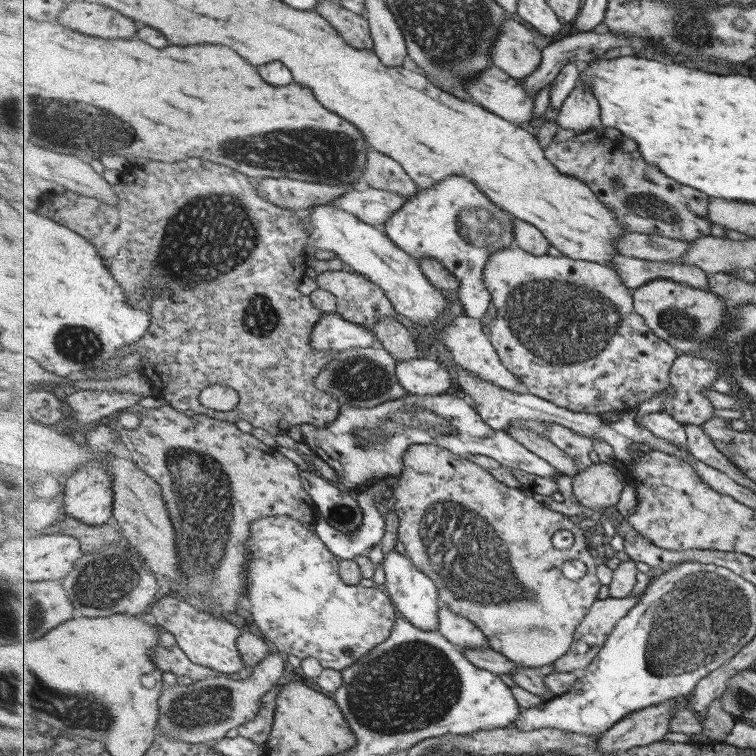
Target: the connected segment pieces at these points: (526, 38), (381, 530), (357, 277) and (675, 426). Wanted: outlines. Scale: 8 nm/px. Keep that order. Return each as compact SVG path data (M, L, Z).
M507 19L493 43L491 62L516 79L535 73L542 63L542 51L535 46L535 32L517 20Z
M380 482L374 485L369 492L359 494L357 498L363 511L361 526L351 534L344 533L331 526L327 521L320 519L316 524L317 534L325 544L340 559L349 559L351 556L363 556L371 552L385 536L385 516L375 504L376 499L382 501L381 491L385 490L387 483Z
M350 269L333 270L333 272L323 272L318 274L317 284L319 289L333 293L337 297L337 312L349 322L363 325L368 329L376 329L376 322L381 317L394 317L398 312L391 299L385 294L383 288L371 282L365 276L355 273Z
M665 411L643 415L638 418L645 427L654 432L659 438L671 441L684 449L688 448L688 436L682 422L674 419Z

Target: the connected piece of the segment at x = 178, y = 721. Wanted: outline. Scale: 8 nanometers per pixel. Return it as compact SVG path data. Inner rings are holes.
M275 652L264 658L249 678L211 677L194 681L189 686L176 685L170 690L163 690L159 699L161 729L157 727L157 734L192 743L212 743L224 739L229 730L239 730L246 722L257 720L263 698L267 692L277 688L279 678L285 674L283 668L283 654Z

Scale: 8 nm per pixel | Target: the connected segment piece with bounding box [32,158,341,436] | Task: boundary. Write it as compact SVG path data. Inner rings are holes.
M188 159L179 162L161 162L160 160L150 160L145 165L129 165L127 169L120 172L121 181L113 185L114 192L117 193L117 206L111 206L95 197L86 197L73 191L64 189L43 189L38 192L35 199L32 200L35 212L40 216L48 217L53 221L59 222L67 228L76 231L80 236L87 238L99 251L99 255L104 258L104 263L112 272L113 277L125 289L125 296L131 306L148 310L151 313L151 326L141 342L137 344L129 344L121 346L116 356L110 358L108 363L103 364L100 369L93 369L89 374L102 374L108 372L115 373L115 369L119 364L119 360L129 356L129 354L143 355L143 364L133 366L134 370L144 372L154 384L155 397L166 399L171 406L177 410L192 410L199 415L209 415L213 418L227 420L229 422L237 422L237 420L246 420L255 428L262 428L271 435L285 432L291 426L301 425L308 429L316 429L316 431L325 431L336 418L340 415L340 400L331 393L322 391L316 386L316 378L333 362L333 353L335 350L325 352L315 352L309 342L314 328L318 322L324 317L324 313L312 303L310 295L305 296L299 292L299 284L306 277L306 256L307 245L310 236L305 232L305 228L301 226L301 213L287 208L279 208L275 206L268 198L260 195L256 189L254 182L249 176L243 174L240 170L235 170L230 166L217 164L203 159ZM211 244L223 244L223 252L211 248ZM213 385L223 385L234 388L240 394L240 403L237 408L232 411L223 412L215 411L212 408L203 406L200 396L203 390Z

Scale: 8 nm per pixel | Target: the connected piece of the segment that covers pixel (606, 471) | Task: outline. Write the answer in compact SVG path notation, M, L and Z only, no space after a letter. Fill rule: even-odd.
M602 461L578 472L573 478L575 497L583 506L598 512L615 506L626 485L621 472L619 464L613 465Z

